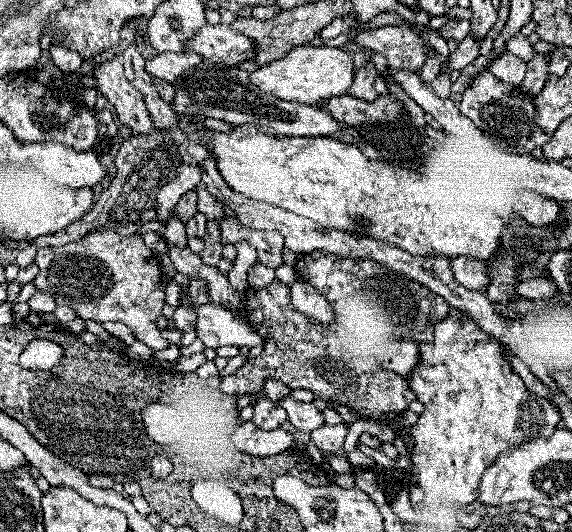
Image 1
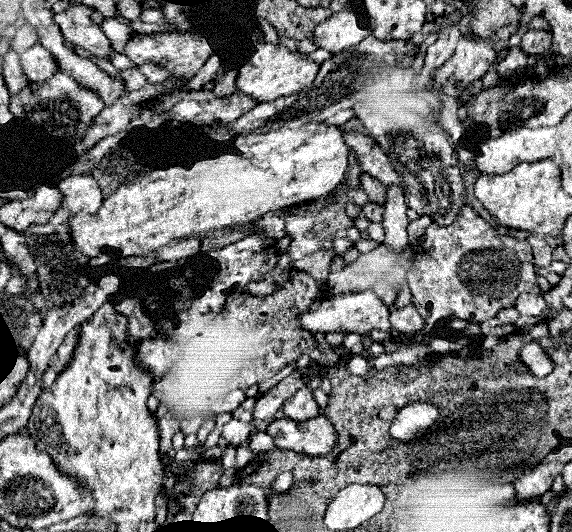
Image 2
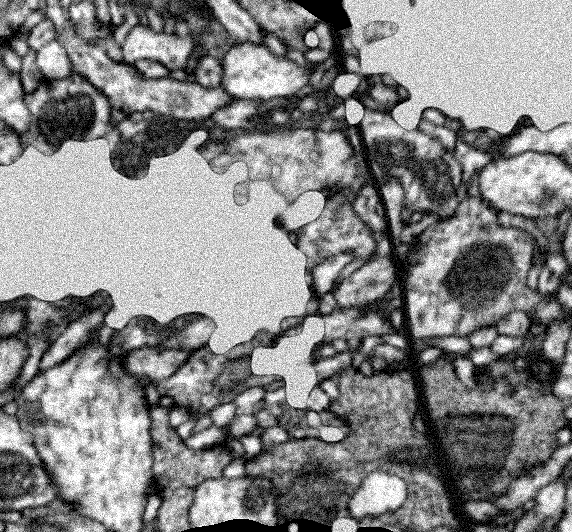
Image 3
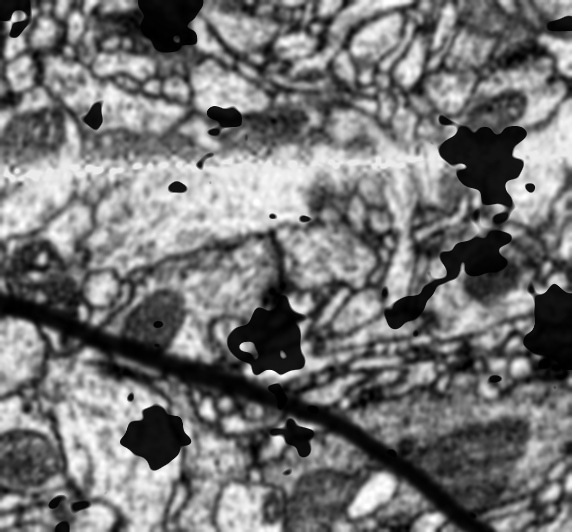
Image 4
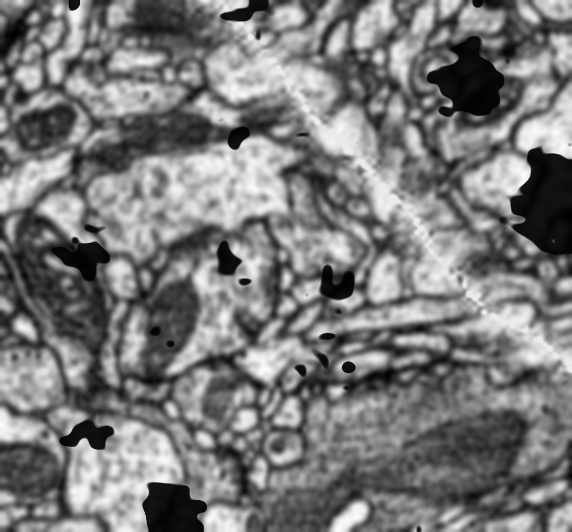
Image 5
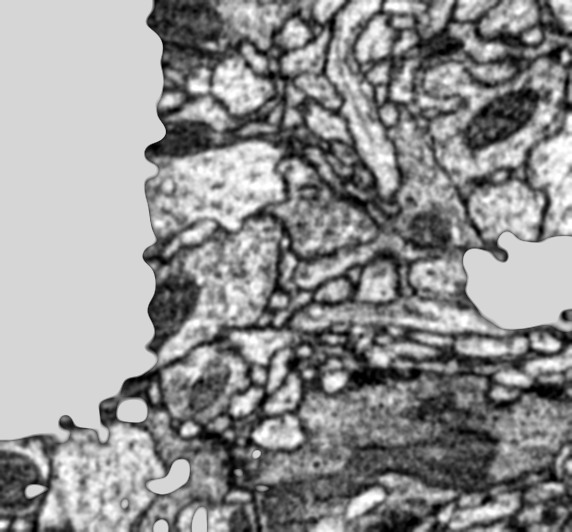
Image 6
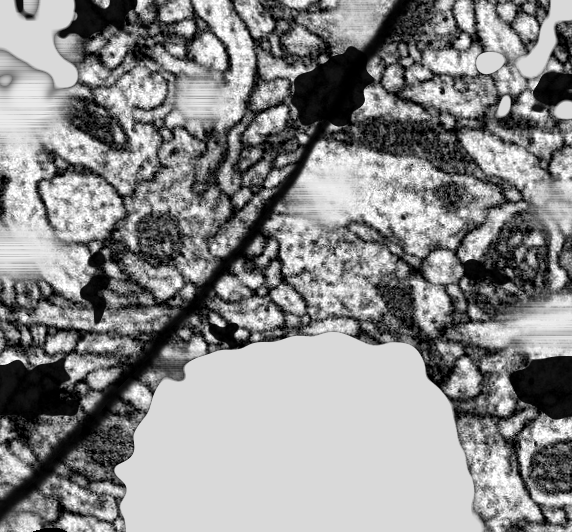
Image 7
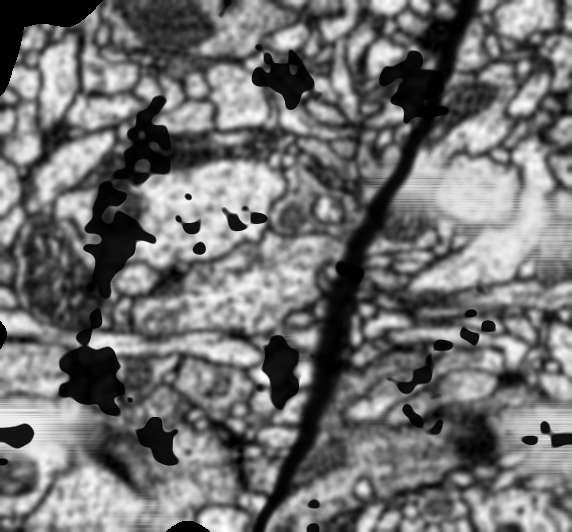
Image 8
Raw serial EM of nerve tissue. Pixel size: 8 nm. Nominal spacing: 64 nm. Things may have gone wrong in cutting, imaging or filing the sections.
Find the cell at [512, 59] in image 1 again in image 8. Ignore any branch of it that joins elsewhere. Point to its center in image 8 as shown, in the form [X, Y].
[27, 82]

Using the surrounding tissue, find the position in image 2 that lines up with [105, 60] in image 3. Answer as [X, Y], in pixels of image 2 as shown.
[93, 66]

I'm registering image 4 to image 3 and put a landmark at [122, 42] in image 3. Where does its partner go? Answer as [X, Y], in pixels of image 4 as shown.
[96, 53]

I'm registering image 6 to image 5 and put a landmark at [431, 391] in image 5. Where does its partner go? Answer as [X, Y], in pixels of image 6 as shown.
[435, 393]

